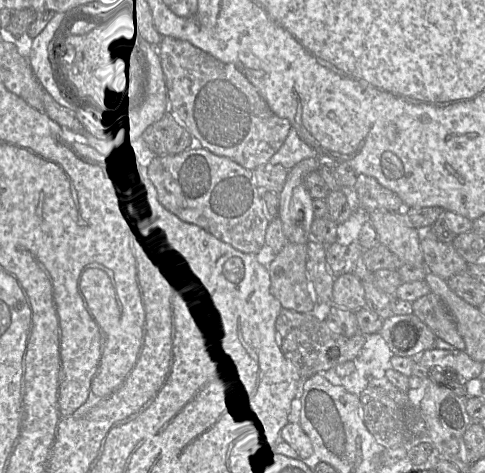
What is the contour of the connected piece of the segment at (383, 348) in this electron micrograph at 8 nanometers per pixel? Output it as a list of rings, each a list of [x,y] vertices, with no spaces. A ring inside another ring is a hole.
[[[380,333],[365,336],[365,344],[360,354],[353,360],[355,370],[346,377],[323,375],[334,385],[343,386],[348,392],[359,396],[368,387],[372,378],[384,378],[391,366],[394,354]]]

